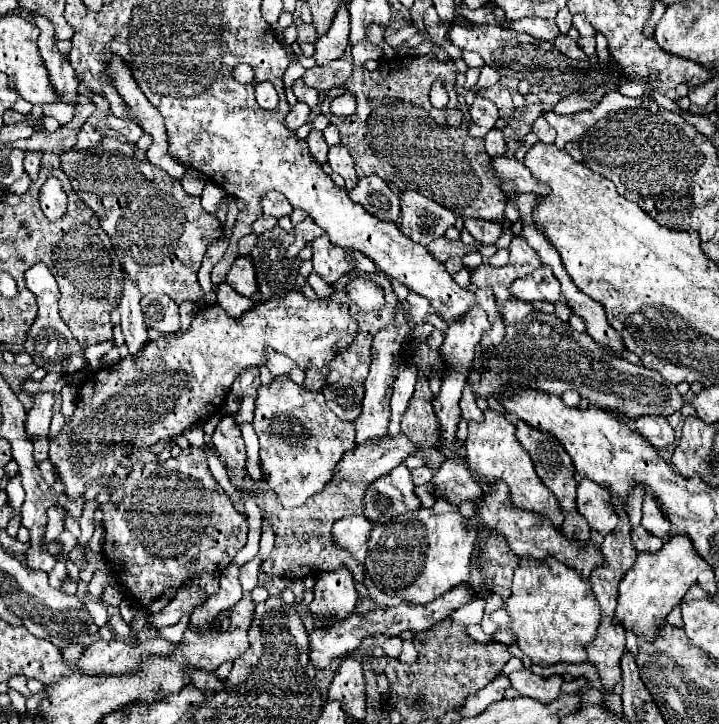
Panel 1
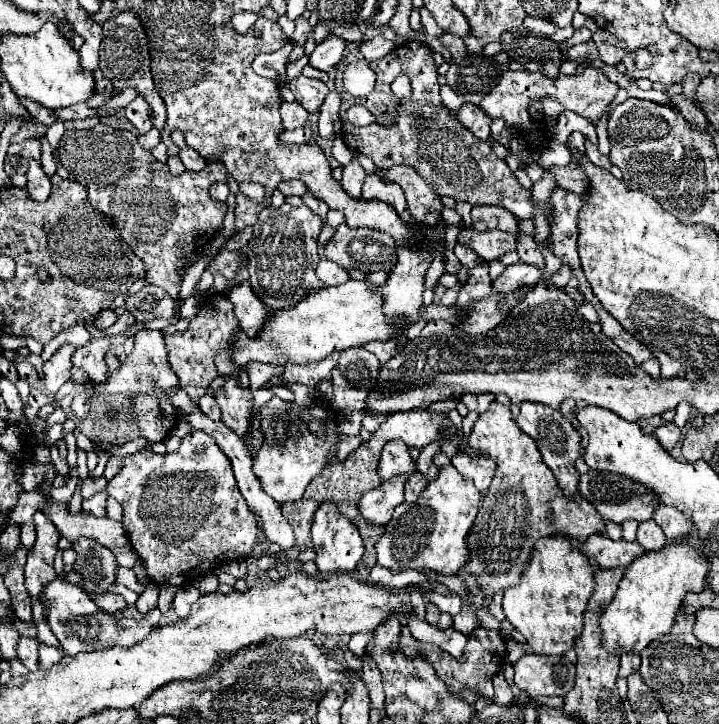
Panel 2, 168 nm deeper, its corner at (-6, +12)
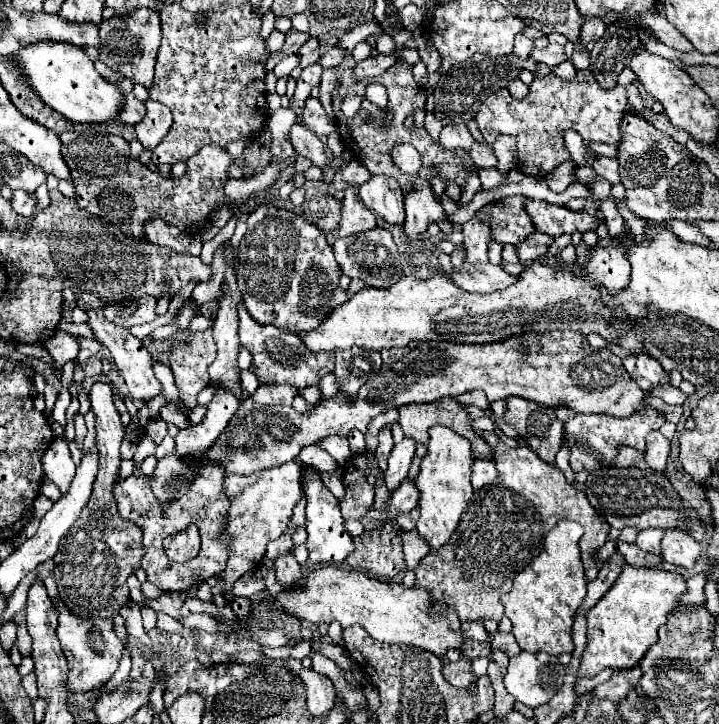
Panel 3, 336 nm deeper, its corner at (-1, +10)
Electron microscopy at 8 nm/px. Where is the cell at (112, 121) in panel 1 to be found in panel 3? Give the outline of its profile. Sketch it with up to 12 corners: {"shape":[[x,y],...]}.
{"shape":[[147,100],[147,114],[135,124],[137,140],[153,150],[173,124],[167,106]]}

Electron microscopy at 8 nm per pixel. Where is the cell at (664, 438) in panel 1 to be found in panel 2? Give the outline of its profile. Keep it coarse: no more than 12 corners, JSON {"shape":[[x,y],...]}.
{"shape":[[674,422],[656,428],[654,436],[664,450],[672,450],[680,440]]}

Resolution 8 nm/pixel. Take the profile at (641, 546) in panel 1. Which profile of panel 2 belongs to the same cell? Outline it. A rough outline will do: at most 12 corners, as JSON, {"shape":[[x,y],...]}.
{"shape":[[654,520],[640,524],[636,540],[648,552],[664,548],[666,536]]}

